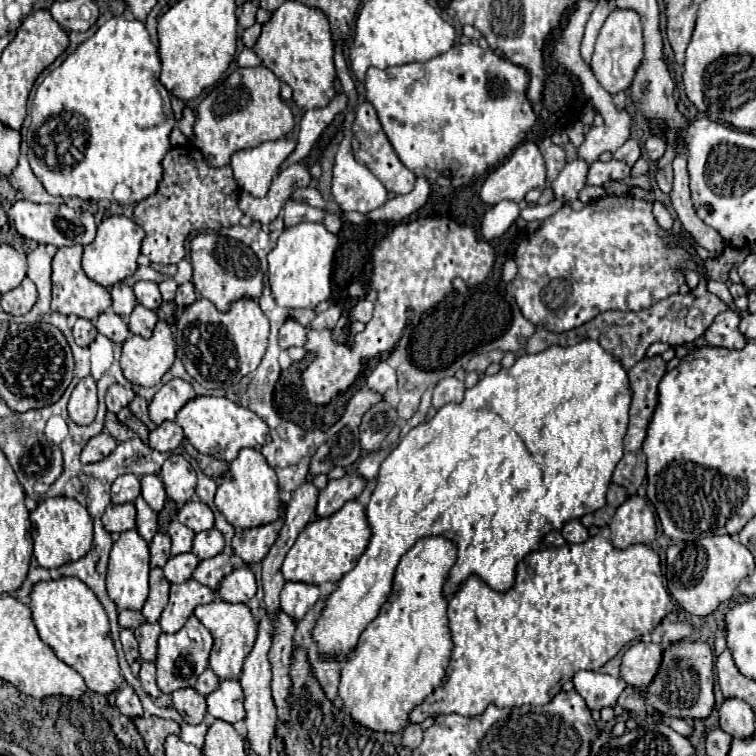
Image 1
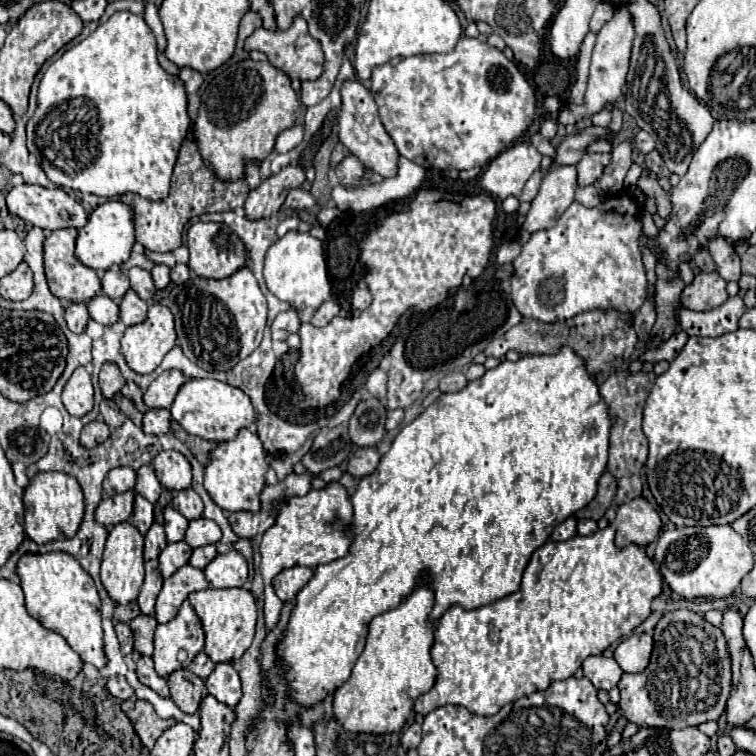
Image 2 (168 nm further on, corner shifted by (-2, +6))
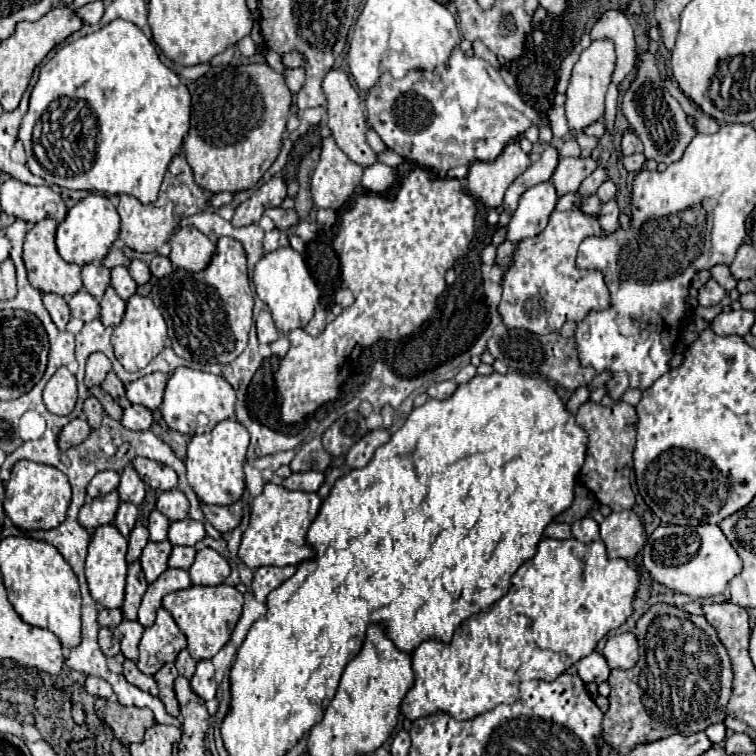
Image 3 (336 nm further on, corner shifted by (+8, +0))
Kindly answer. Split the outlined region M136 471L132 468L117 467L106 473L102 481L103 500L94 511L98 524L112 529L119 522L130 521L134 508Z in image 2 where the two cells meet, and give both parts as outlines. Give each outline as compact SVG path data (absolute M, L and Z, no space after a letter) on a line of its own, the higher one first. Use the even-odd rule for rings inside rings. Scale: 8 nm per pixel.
M117 467L106 473L102 481L103 495L110 497L128 490L134 490L136 471L132 468Z
M133 490L121 492L116 496L104 496L94 511L96 522L107 529L112 529L119 522L130 521L134 499Z

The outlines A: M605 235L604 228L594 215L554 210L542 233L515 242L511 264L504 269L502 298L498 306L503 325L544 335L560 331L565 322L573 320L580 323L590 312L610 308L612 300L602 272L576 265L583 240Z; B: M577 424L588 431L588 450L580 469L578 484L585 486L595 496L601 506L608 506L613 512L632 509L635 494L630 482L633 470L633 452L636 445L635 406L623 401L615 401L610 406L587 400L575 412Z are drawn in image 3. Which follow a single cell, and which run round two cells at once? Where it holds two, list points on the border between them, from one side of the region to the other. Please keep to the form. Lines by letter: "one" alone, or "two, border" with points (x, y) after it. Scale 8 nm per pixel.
A: one
B: one

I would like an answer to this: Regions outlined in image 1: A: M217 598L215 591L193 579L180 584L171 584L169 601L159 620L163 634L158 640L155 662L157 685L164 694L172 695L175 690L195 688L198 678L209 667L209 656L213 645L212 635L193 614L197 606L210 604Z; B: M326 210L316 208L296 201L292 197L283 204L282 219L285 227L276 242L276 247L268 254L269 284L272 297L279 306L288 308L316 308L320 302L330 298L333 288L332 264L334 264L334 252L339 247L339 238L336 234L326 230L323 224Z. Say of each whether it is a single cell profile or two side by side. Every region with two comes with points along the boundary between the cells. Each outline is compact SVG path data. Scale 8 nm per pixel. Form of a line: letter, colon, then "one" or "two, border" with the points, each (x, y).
A: two, border (192, 616), (177, 631), (163, 633)
B: two, border (321, 221), (301, 220), (298, 223), (285, 227)

